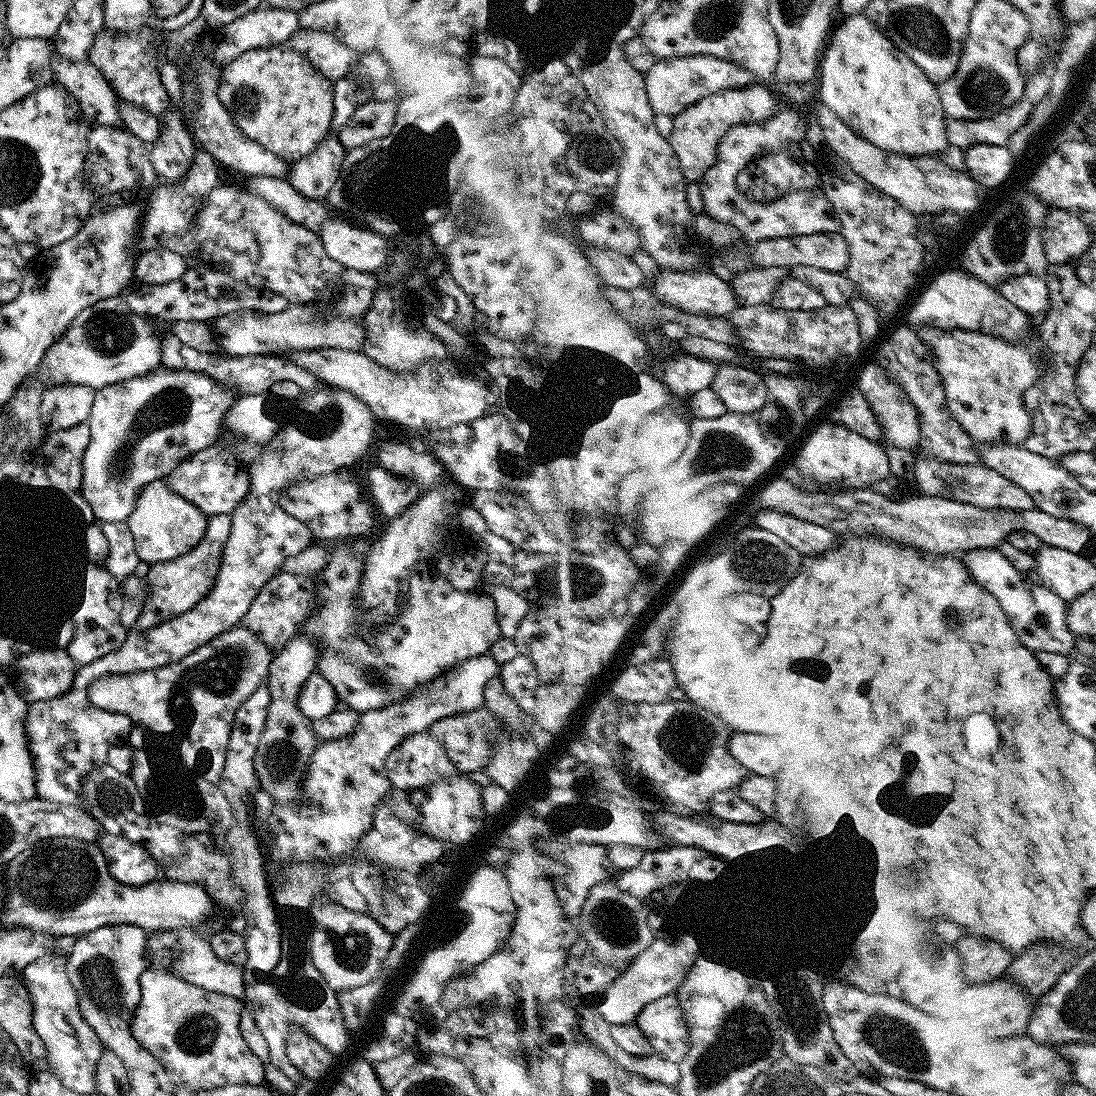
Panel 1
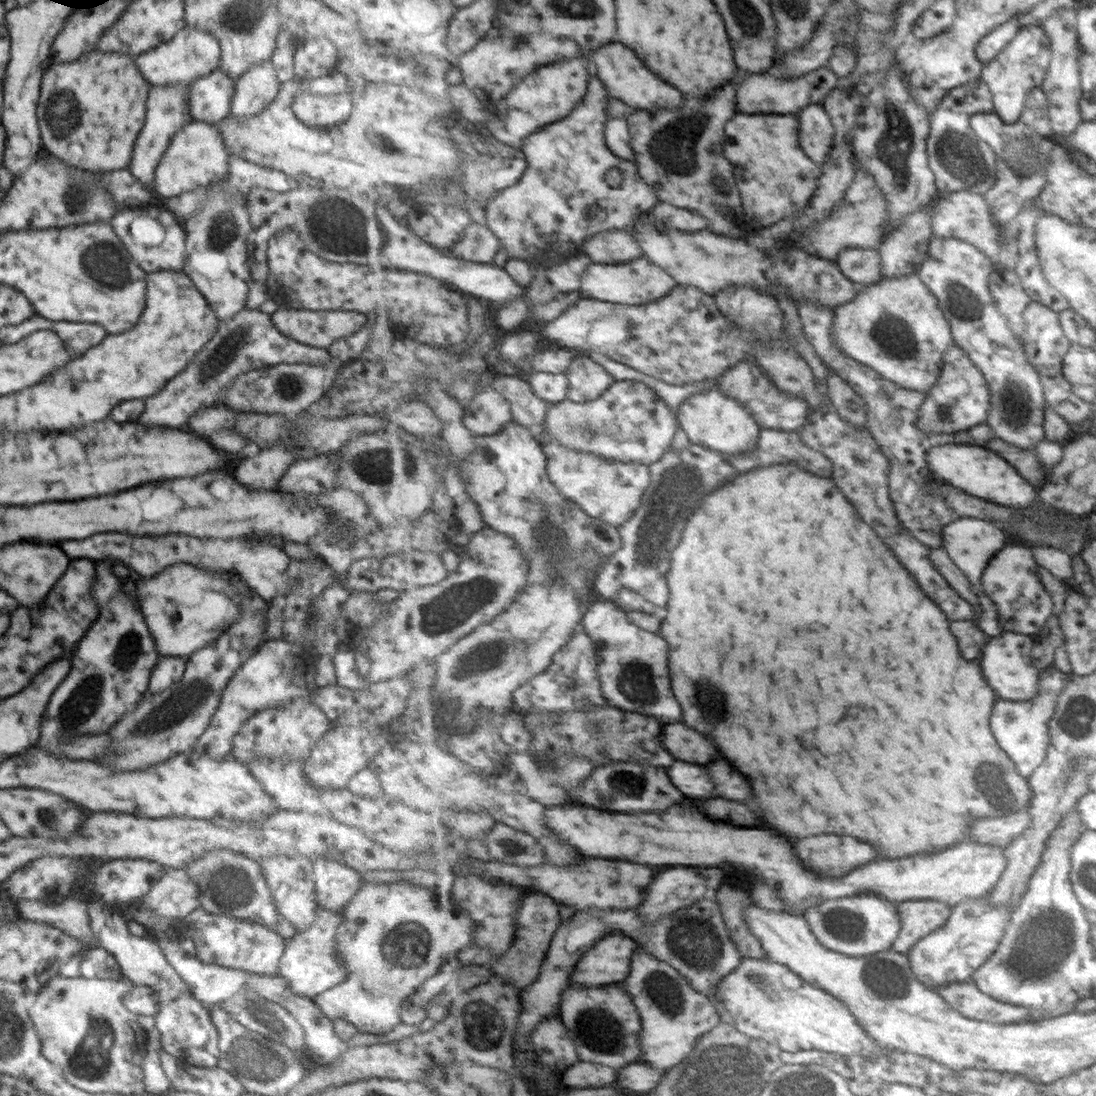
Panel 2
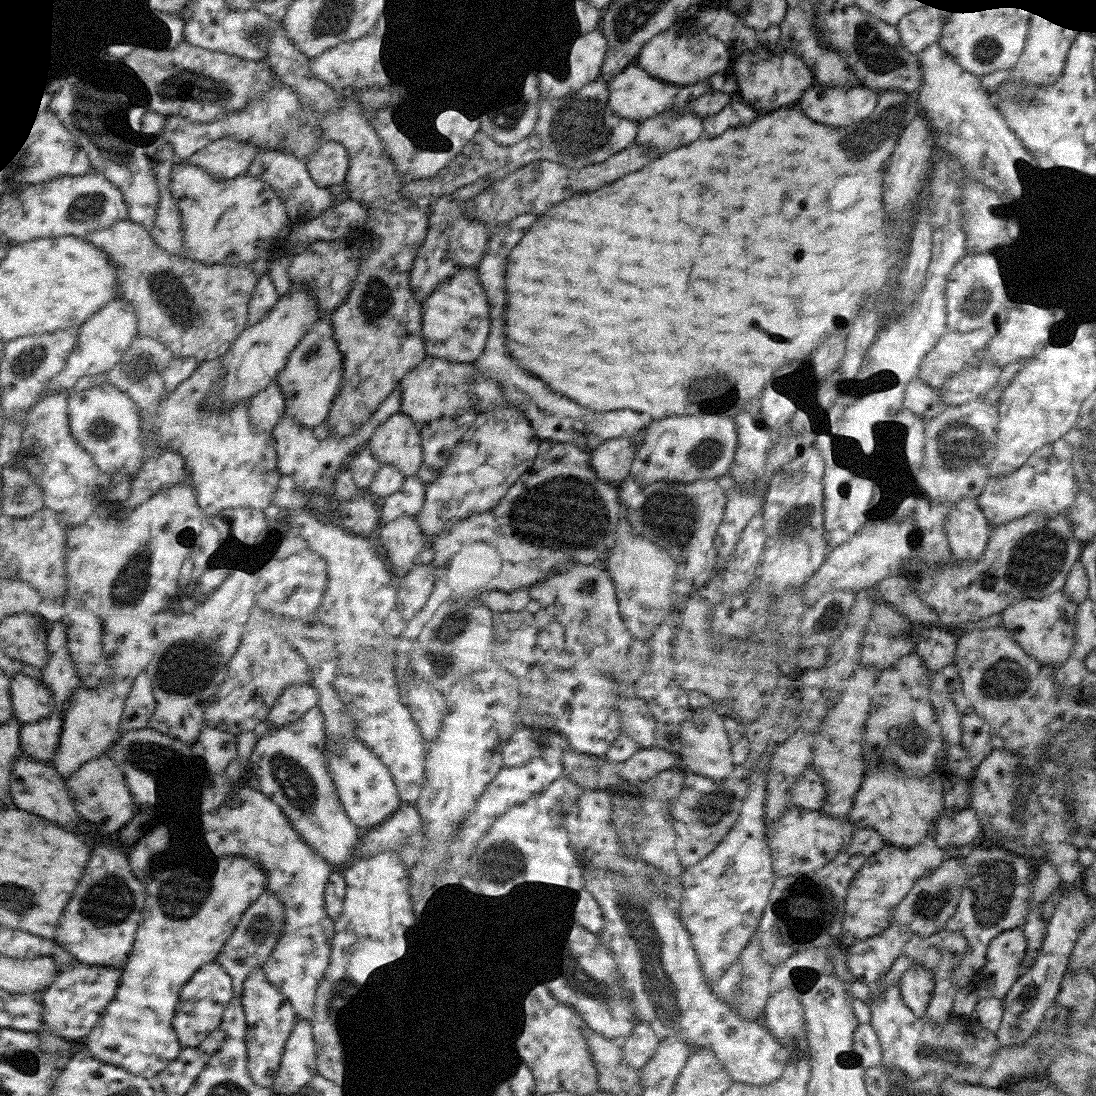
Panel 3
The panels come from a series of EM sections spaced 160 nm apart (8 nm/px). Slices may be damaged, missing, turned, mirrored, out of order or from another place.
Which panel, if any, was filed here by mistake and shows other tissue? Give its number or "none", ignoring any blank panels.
none

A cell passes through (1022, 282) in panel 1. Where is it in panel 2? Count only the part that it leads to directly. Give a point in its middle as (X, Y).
(864, 266)

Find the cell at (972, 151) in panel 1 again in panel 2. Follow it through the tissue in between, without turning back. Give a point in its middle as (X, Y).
(817, 130)

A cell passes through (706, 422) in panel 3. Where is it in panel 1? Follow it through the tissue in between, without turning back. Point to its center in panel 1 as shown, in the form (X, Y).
(726, 670)

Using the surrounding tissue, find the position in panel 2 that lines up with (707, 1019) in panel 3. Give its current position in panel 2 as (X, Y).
(88, 801)

